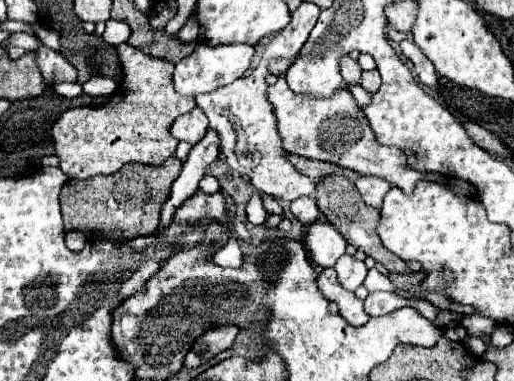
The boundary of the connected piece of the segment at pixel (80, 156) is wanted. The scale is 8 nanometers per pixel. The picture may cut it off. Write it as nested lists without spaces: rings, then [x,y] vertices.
[[[128,43],[118,45],[118,59],[122,65],[123,80],[108,102],[101,107],[68,109],[52,127],[52,141],[60,159],[60,169],[70,179],[112,175],[126,163],[162,165],[174,155],[178,145],[178,141],[170,135],[172,123],[176,117],[196,107],[194,97],[178,95],[174,91],[172,63],[150,57]]]

